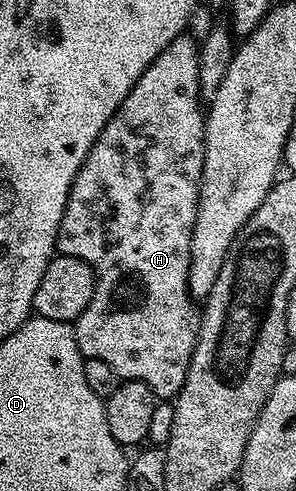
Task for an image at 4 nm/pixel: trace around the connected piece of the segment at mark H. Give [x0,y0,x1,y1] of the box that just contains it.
[56,35,205,399]

